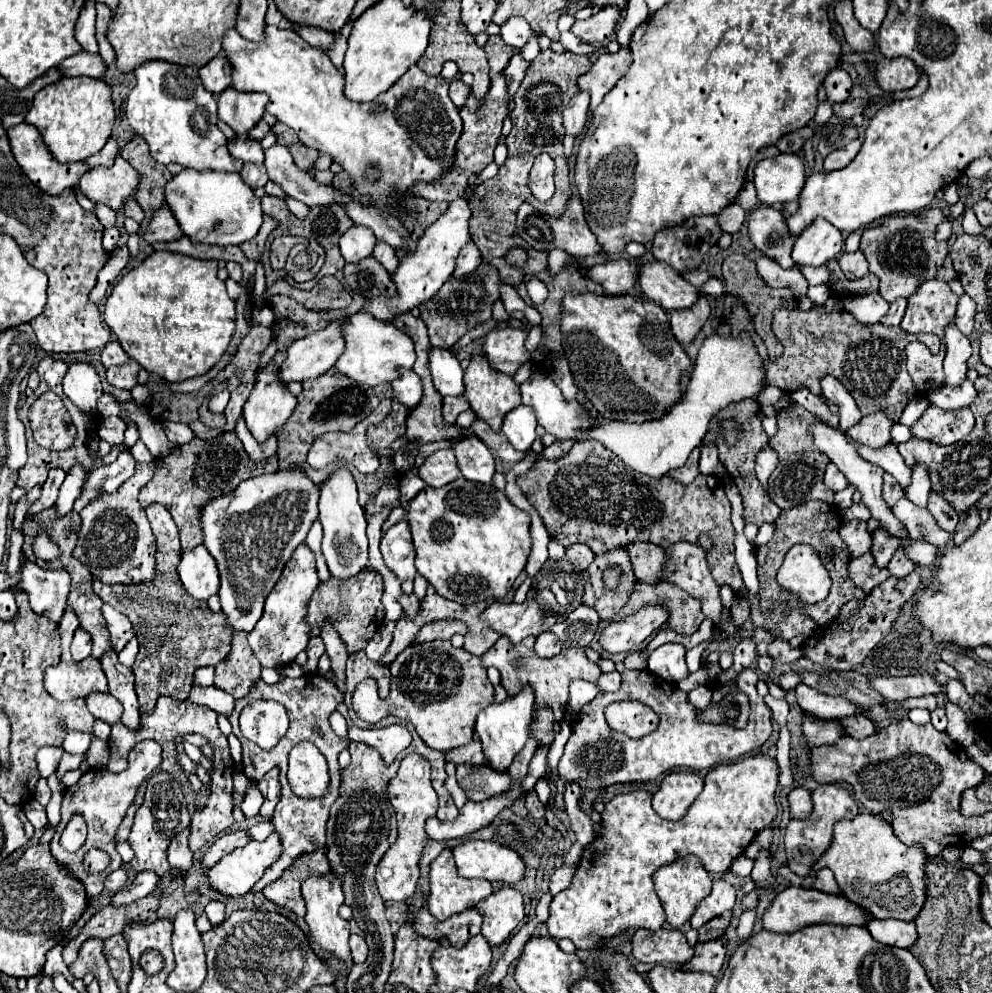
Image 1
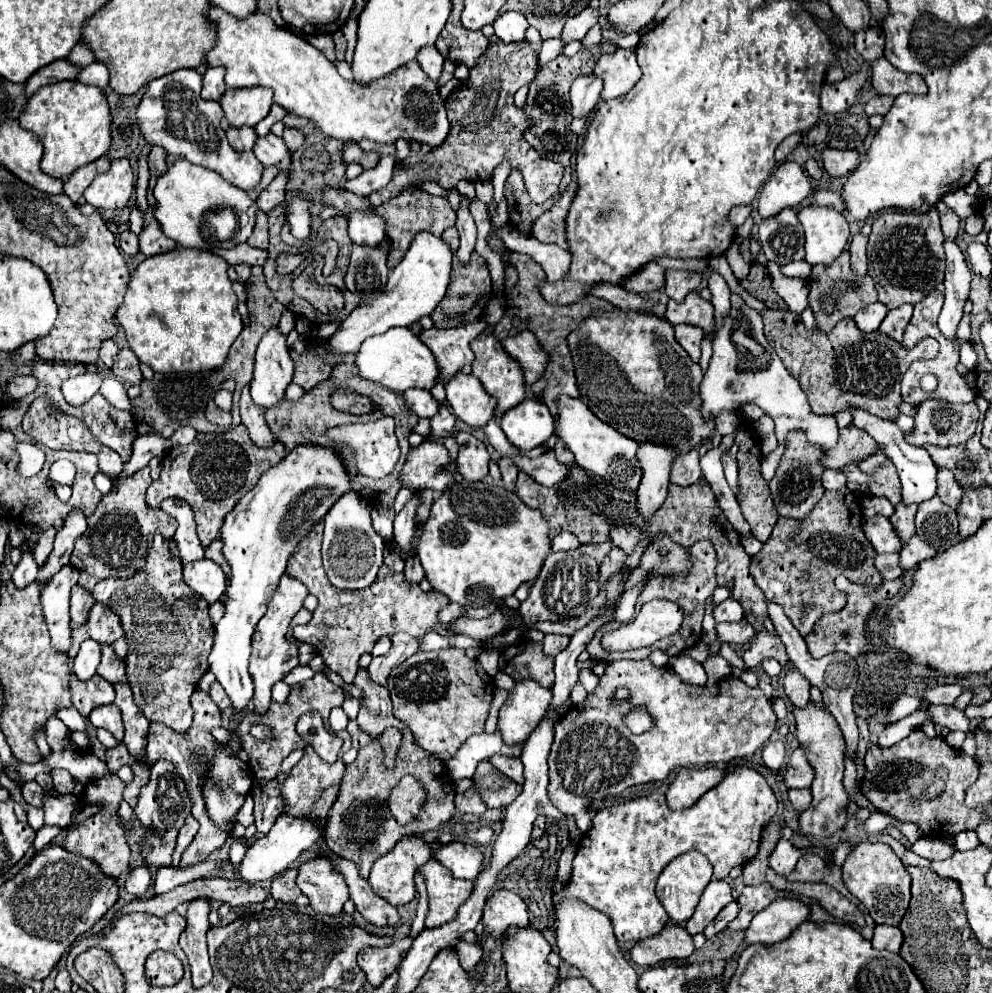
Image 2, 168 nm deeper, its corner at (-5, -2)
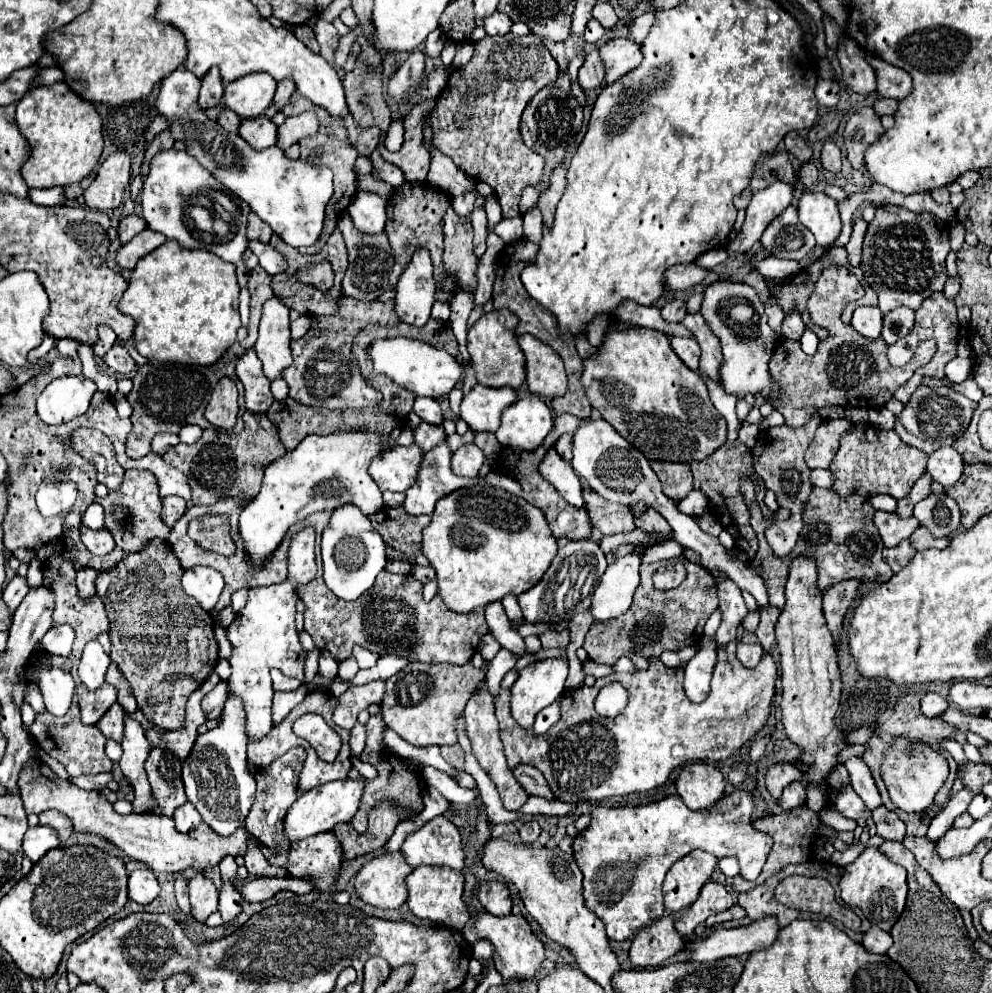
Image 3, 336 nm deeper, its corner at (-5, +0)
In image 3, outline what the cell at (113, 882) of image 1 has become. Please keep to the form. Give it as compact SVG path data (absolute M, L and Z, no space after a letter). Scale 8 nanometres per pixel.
M138 868L130 874L128 896L138 904L150 904L160 894L156 876L148 868Z

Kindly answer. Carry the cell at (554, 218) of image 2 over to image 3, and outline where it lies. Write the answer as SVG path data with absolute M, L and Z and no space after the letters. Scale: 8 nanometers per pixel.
M556 166L552 176L550 176L550 186L540 194L538 198L538 208L544 216L544 224L550 226L554 222L554 210L556 204L560 202L562 194L564 194L564 176L566 176L566 166Z

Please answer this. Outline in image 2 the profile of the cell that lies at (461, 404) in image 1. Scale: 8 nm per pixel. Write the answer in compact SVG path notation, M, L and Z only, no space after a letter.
M442 404L438 414L430 420L430 424L432 424L432 436L434 438L446 438L452 434L452 430L456 426L456 416L450 412L450 408L446 404Z

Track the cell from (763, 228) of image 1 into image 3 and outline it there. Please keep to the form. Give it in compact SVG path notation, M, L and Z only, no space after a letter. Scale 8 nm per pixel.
M788 206L778 218L774 218L764 230L760 244L776 258L802 260L808 252L814 250L814 236L800 224L798 230L798 210Z

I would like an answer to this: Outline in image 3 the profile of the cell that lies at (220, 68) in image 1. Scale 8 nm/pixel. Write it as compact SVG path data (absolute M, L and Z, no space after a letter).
M210 68L208 74L202 78L198 104L202 108L212 108L222 100L222 96L224 96L224 82L220 78L220 72L218 68Z

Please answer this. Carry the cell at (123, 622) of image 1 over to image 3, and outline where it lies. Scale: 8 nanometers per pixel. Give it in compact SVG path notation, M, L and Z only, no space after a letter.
M64 556L64 558L54 558L54 560L50 560L50 566L44 564L44 582L46 582L46 586L50 586L50 590L52 590L52 594L54 594L52 626L70 624L70 626L74 628L76 640L74 640L72 656L74 656L74 658L80 658L80 656L82 656L82 650L84 650L84 644L90 642L90 640L96 640L98 634L108 632L110 622L108 622L108 616L106 616L104 604L102 604L102 600L100 600L96 594L90 596L90 598L80 598L80 596L78 596L74 576L76 576L74 562L72 562L70 558L66 558L66 556Z

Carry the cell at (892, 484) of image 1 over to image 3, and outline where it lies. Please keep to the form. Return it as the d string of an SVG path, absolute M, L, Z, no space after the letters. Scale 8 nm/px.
M852 424L850 430L840 438L840 448L830 464L830 472L836 478L852 482L852 494L862 494L866 498L876 494L888 494L896 500L904 498L914 482L926 470L928 454L912 446L906 446L894 430L882 430L874 424Z

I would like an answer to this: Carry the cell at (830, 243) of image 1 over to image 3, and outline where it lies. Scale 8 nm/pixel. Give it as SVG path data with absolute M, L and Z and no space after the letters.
M808 192L798 200L798 216L800 222L814 234L820 246L832 244L840 236L840 212L838 202L826 196L824 192Z

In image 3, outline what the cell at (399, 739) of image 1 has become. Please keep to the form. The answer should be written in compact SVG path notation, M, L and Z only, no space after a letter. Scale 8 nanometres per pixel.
M358 722L350 730L350 750L352 750L352 756L358 756L364 750L364 740L366 740L366 728L364 728L364 724Z

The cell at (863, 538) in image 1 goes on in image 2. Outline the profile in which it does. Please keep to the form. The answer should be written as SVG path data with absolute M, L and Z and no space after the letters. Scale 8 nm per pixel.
M882 516L864 518L862 532L870 540L872 548L876 550L876 554L900 552L900 540L898 540L898 536L896 536L896 532L894 532L894 528L892 528L888 518L882 518Z

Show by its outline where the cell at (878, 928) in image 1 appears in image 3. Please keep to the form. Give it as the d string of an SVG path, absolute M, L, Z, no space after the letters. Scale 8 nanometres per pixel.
M872 926L868 932L864 932L862 946L872 954L886 954L888 948L892 946L892 936L890 936L890 932L886 932L878 926Z

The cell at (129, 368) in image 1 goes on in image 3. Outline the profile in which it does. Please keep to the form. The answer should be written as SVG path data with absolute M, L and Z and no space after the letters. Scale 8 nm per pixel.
M114 344L106 356L104 356L104 362L112 368L112 372L116 374L132 374L136 370L136 362L130 358L128 350L122 346L122 344Z

